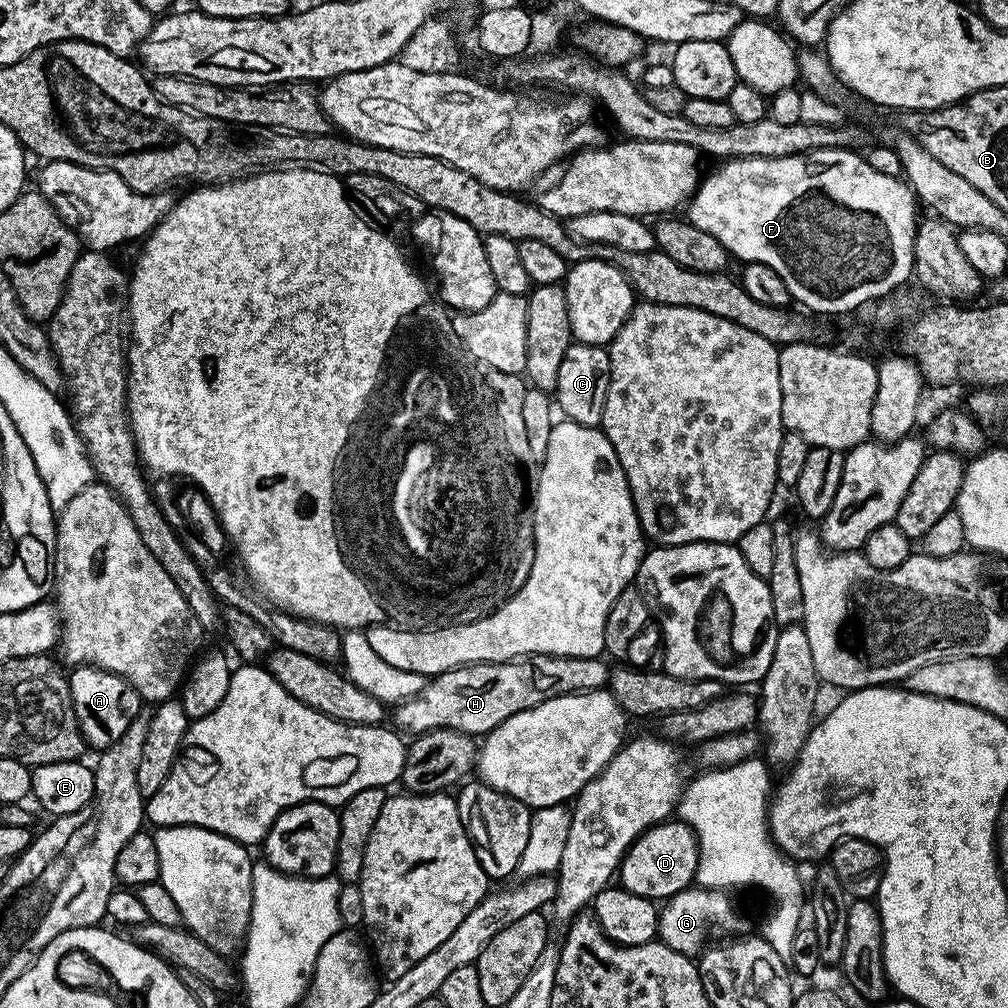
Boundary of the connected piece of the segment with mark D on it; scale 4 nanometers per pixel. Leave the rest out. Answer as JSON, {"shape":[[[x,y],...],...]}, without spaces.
{"shape":[[[672,818],[641,833],[625,853],[618,869],[619,887],[653,902],[669,900],[695,881],[699,864],[699,842],[688,823]]]}

